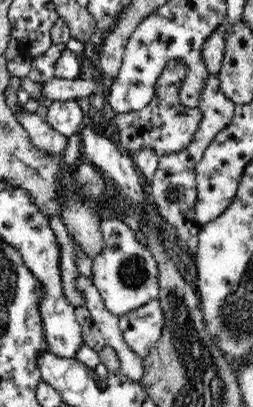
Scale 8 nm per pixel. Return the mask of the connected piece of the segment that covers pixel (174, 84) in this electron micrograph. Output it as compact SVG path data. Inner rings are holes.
M170 59L155 80L156 92L151 104L128 114L116 115L118 142L128 155L133 156L146 148L151 150L156 158L162 158L166 154L182 152L186 146L190 146L192 138L198 132L202 112L198 106L188 107L181 102L181 84L186 76L186 66L186 61Z

